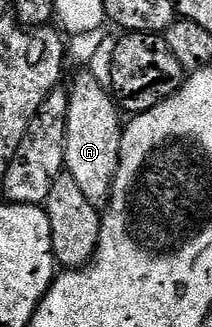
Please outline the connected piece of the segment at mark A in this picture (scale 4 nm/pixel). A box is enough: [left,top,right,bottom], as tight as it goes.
[65,77,123,209]

